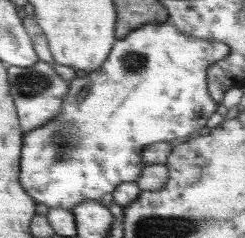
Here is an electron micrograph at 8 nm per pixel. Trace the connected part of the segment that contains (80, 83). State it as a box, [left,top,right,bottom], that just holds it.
[22,20,229,210]

